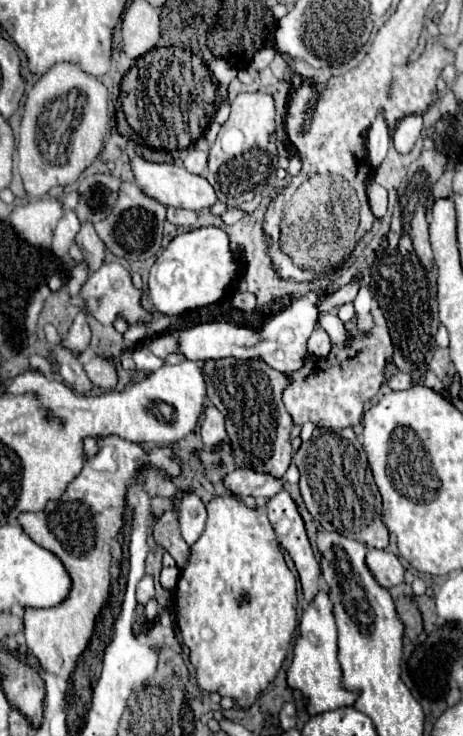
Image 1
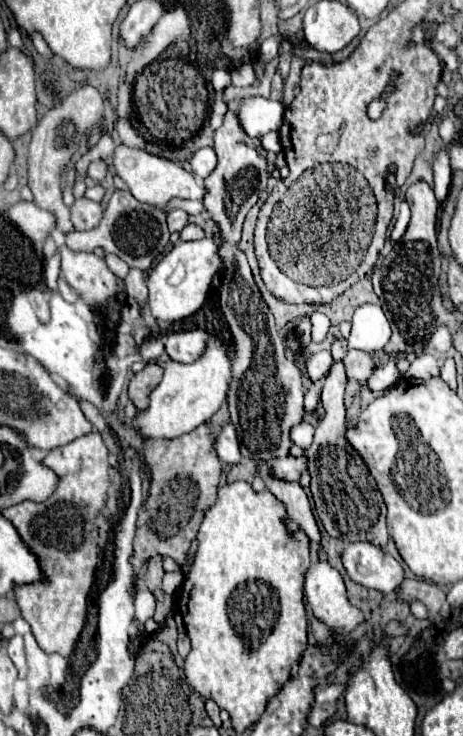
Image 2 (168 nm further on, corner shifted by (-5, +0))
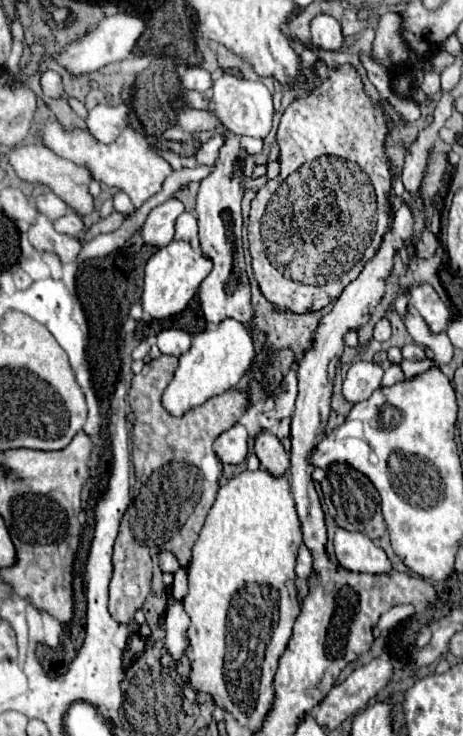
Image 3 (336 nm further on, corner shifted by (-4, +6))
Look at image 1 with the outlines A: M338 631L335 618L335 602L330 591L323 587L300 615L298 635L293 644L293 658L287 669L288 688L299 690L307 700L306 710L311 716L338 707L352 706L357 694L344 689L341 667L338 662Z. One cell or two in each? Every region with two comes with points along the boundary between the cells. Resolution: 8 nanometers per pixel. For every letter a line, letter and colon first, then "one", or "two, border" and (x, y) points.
A: one

